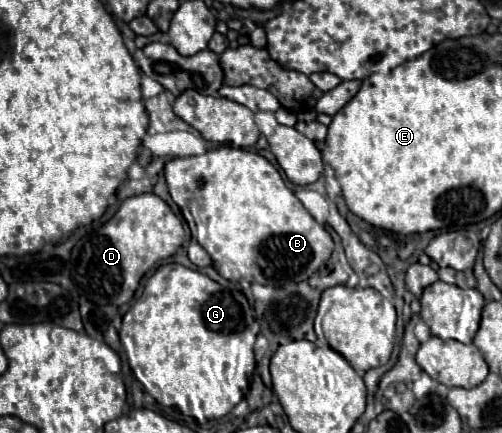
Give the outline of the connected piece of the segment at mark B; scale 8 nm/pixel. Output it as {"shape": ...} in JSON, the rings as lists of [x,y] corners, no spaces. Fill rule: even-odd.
{"shape":[[[219,147],[195,157],[175,157],[165,163],[165,179],[173,201],[179,205],[191,235],[211,255],[215,271],[229,281],[249,281],[281,287],[285,283],[307,281],[331,257],[333,239],[319,225],[295,193],[285,185],[279,171],[259,153]]]}

